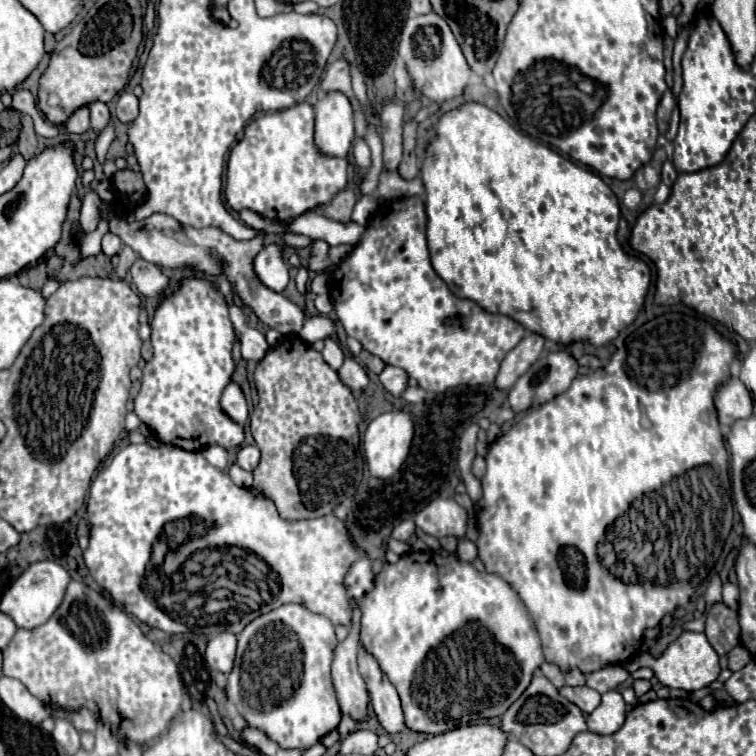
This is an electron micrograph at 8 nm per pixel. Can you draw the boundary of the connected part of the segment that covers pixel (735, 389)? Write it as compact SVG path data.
M730 378L718 388L714 404L722 426L732 426L736 420L748 418L754 406L748 388L738 378Z

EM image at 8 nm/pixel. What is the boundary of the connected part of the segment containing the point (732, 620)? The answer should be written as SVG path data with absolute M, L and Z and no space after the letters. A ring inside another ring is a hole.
M714 604L706 614L704 634L720 656L728 654L734 646L740 644L740 626L736 612L724 604Z

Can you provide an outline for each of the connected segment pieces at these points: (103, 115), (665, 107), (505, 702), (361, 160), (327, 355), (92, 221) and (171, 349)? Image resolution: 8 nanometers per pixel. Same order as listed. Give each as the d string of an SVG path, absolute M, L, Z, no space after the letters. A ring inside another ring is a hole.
M92 102L89 108L90 112L92 112L92 128L98 130L98 132L104 130L106 124L108 124L108 120L110 120L110 110L108 110L108 106L102 104L102 102Z
M668 88L668 90L664 92L664 96L662 96L662 100L660 100L660 104L658 104L658 112L656 112L660 134L664 134L664 132L668 130L672 110L674 110L674 94L672 94L672 90Z
M410 552L410 554L404 554L396 564L386 564L382 568L382 572L376 576L372 592L368 592L360 598L360 608L362 608L360 640L368 650L372 650L382 672L388 676L388 680L398 690L400 702L404 706L404 720L408 724L408 730L412 730L412 732L442 734L442 732L458 728L458 726L468 726L468 724L474 724L474 722L484 720L484 718L494 718L494 716L504 714L510 708L510 704L530 684L534 670L544 662L538 632L536 632L532 618L530 618L528 610L524 608L520 596L516 596L516 592L508 584L504 584L504 580L500 580L500 576L492 576L488 572L478 572L472 564L462 562L454 554L444 558L444 556L434 554L434 552Z
M356 136L352 148L354 148L352 156L354 156L356 166L360 166L360 168L368 168L368 166L370 166L370 150L368 150L368 144L364 142L364 138Z
M326 338L326 346L322 350L322 356L334 370L338 370L342 366L342 362L344 362L344 352L342 352L340 344L336 340L332 340L332 338Z
M88 190L84 194L84 200L82 200L82 216L80 216L80 226L84 232L92 232L96 226L98 226L98 220L100 220L100 196L94 192L94 190Z
M184 280L184 284L168 296L156 310L150 320L152 326L152 346L154 358L144 366L144 378L140 394L136 396L134 412L140 420L156 432L162 442L174 444L184 450L202 450L210 444L220 444L226 450L240 448L244 442L244 430L240 424L224 416L220 410L220 396L224 386L230 382L234 374L232 360L232 344L234 344L234 328L228 316L228 306L218 288L214 288L208 280Z

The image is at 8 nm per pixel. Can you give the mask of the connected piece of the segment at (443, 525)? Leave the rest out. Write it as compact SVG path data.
M436 498L432 504L424 506L414 522L420 530L424 530L430 536L444 538L444 536L454 536L454 538L466 538L466 526L470 520L470 512L462 508L454 498Z

